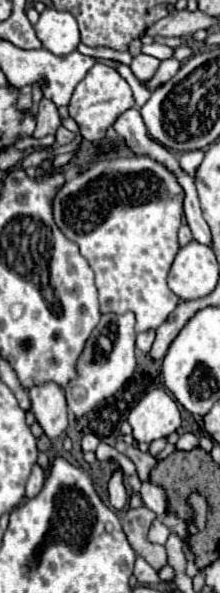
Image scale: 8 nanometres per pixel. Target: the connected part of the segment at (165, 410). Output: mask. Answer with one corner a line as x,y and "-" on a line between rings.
156,388
132,407
128,422
134,430
136,442
150,444
152,440
174,434
182,424
182,416
174,398
168,392

